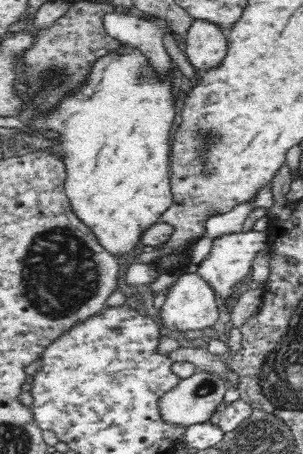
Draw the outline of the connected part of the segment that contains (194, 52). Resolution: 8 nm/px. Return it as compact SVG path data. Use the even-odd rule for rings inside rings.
M194 18L187 31L185 53L192 67L205 72L217 67L228 51L228 35L217 24Z

